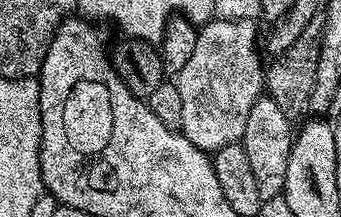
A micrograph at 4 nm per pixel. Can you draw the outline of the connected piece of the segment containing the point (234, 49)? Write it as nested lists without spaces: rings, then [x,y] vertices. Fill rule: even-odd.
[[[214,18],[198,30],[195,50],[192,51],[187,65],[183,65],[183,69],[176,72],[175,82],[183,105],[183,121],[179,130],[200,151],[212,153],[223,149],[223,145],[240,143],[247,117],[251,114],[251,105],[255,105],[255,101],[262,98],[266,68],[263,63],[261,67],[261,55],[257,52],[257,25],[251,19],[223,21]]]

